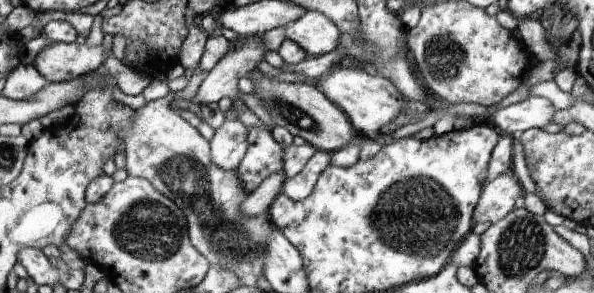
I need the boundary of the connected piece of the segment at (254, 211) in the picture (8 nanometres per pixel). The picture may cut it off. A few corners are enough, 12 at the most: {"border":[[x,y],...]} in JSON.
{"border":[[275,173],[241,202],[245,217],[264,214],[281,194],[287,175]]}

